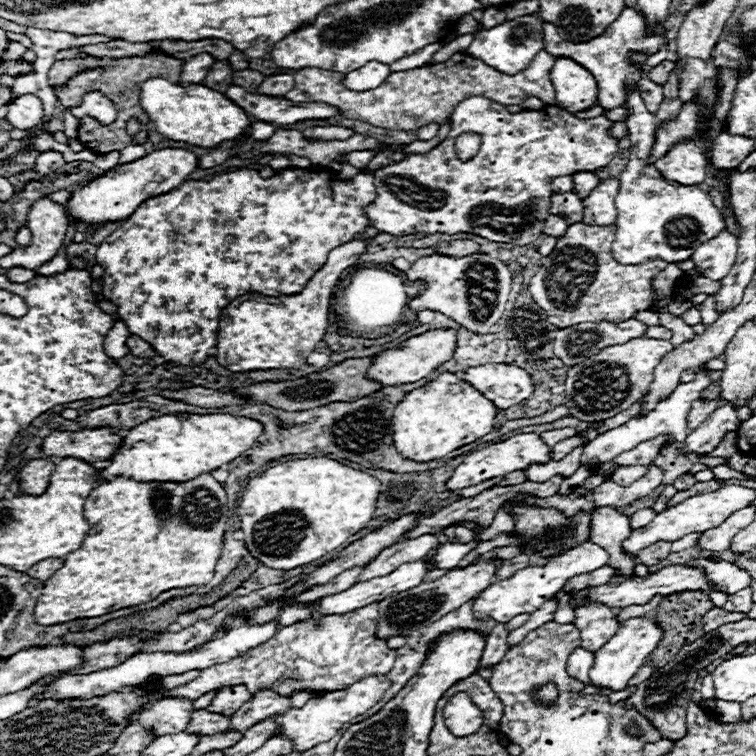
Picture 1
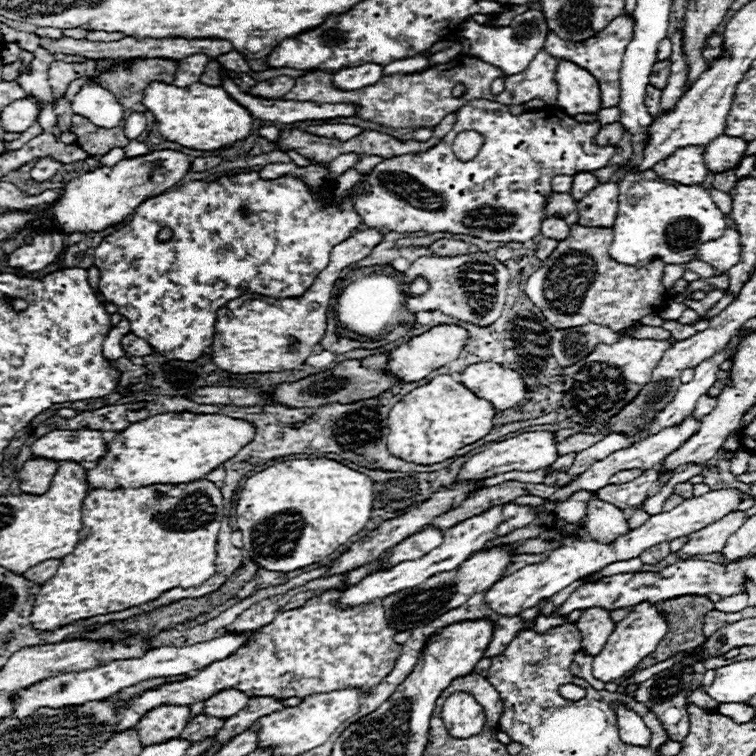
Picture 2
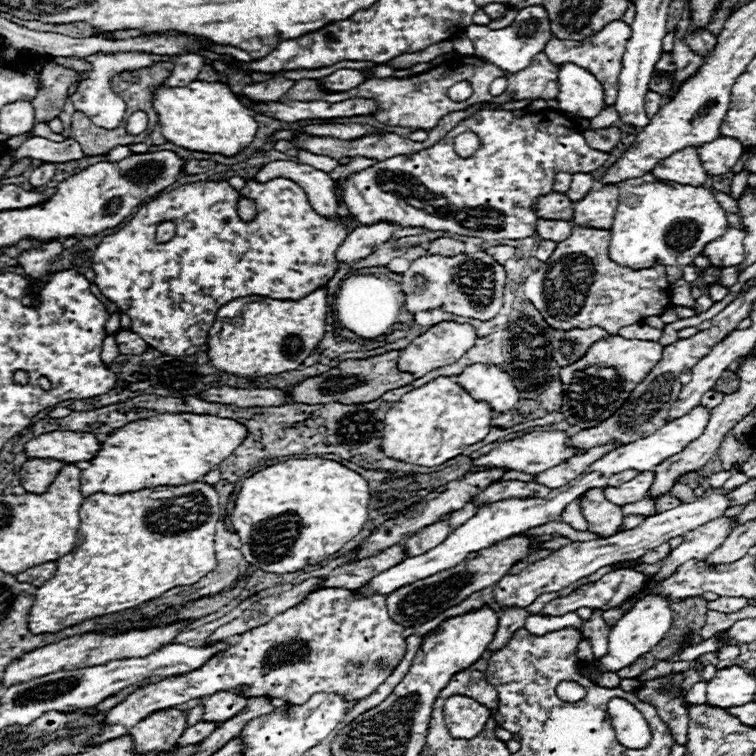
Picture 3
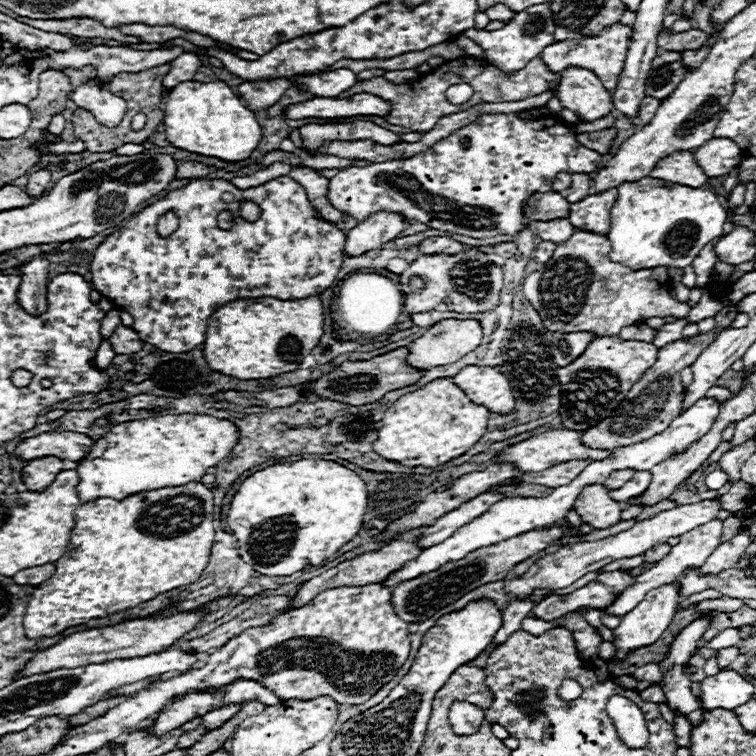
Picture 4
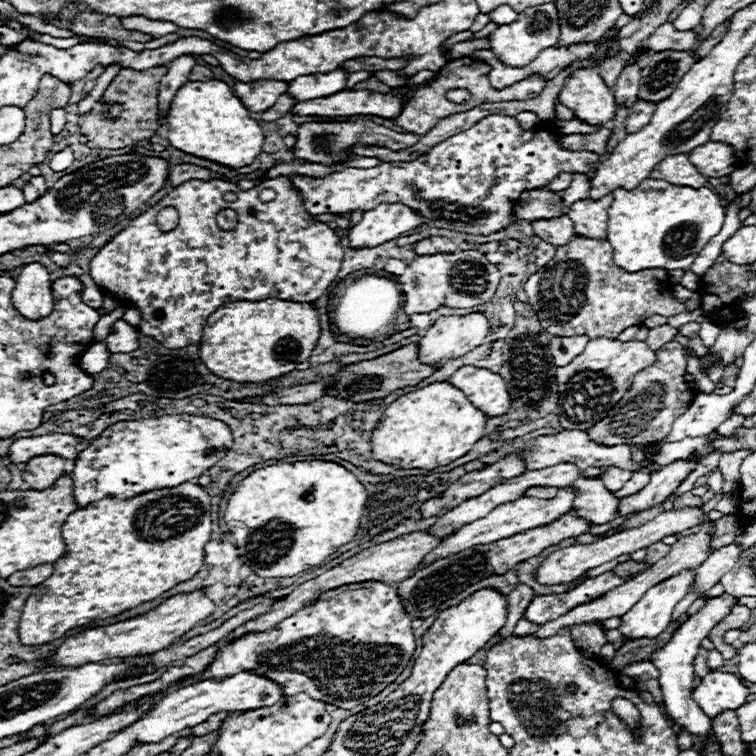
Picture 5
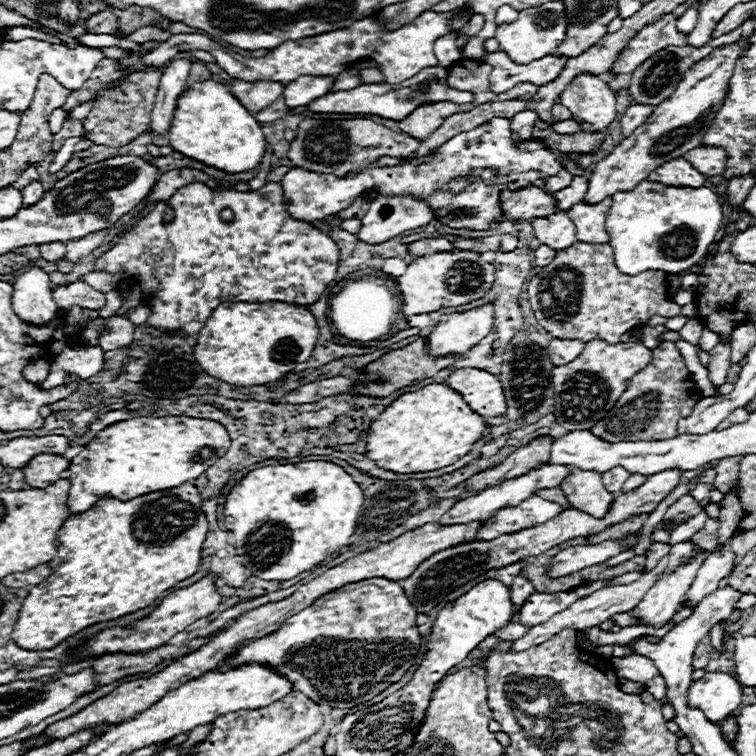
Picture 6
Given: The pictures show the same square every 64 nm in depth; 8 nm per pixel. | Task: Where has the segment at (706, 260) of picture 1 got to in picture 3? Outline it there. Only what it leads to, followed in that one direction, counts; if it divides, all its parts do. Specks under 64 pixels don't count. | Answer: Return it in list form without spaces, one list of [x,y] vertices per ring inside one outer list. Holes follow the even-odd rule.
[[[728,228],[722,238],[706,244],[704,254],[710,258],[712,266],[716,266],[716,268],[738,266],[744,262],[744,256],[746,256],[744,238],[746,238],[744,230]]]

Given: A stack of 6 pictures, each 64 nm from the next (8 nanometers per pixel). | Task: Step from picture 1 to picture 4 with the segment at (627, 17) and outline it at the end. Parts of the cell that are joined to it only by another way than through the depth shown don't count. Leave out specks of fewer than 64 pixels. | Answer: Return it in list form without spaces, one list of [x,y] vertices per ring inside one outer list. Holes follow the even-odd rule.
[[[614,24],[608,30],[602,30],[602,34],[598,34],[598,38],[584,38],[578,42],[556,42],[554,46],[546,46],[546,50],[542,50],[540,58],[552,72],[562,72],[568,66],[580,66],[580,68],[594,70],[594,74],[598,74],[598,78],[602,78],[602,84],[610,90],[610,94],[614,94],[618,76],[624,66],[628,40],[630,40],[630,28],[622,26],[622,24]]]

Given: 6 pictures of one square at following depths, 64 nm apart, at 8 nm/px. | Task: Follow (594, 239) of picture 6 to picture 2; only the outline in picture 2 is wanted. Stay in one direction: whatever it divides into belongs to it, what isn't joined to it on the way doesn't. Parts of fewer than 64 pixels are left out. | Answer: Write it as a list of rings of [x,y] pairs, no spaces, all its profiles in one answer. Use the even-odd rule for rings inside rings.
[[[606,182],[590,190],[586,198],[576,202],[578,208],[578,224],[582,226],[606,226],[612,228],[618,206],[618,184]]]

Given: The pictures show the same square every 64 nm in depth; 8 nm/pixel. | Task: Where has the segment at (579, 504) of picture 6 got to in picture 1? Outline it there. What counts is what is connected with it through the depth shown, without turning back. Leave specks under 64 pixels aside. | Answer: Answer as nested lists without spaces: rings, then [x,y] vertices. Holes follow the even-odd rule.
[[[596,506],[590,520],[590,542],[602,546],[610,554],[608,566],[620,568],[620,576],[632,576],[634,558],[622,554],[622,540],[630,536],[630,520],[612,506]]]

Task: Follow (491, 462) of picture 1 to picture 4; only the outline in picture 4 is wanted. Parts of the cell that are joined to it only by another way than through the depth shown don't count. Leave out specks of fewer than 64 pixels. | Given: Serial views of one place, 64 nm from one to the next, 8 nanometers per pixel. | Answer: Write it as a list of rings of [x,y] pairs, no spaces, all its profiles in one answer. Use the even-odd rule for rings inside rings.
[[[550,430],[550,432],[544,432],[544,434],[536,434],[520,444],[514,444],[506,450],[502,450],[498,456],[496,456],[496,462],[514,462],[522,472],[542,472],[550,466],[556,466],[556,464],[562,464],[562,462],[570,462],[570,460],[592,460],[592,462],[598,462],[598,460],[606,460],[610,458],[612,452],[610,450],[598,450],[598,448],[588,448],[586,444],[582,444],[582,432],[576,432],[576,430]]]

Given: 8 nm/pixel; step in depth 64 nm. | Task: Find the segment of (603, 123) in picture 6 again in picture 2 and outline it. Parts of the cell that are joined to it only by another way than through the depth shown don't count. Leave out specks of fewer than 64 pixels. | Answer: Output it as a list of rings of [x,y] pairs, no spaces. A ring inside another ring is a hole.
[[[560,62],[554,80],[558,82],[556,106],[566,114],[596,114],[602,108],[598,82],[590,72],[574,66],[574,62]]]

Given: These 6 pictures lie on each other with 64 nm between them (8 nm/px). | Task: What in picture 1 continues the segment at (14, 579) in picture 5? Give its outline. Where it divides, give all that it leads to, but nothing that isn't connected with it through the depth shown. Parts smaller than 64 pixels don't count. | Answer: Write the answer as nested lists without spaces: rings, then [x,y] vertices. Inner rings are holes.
[[[48,558],[46,562],[38,562],[38,566],[32,566],[30,570],[26,570],[26,574],[30,578],[36,578],[40,582],[46,582],[58,568],[62,568],[62,558]]]

